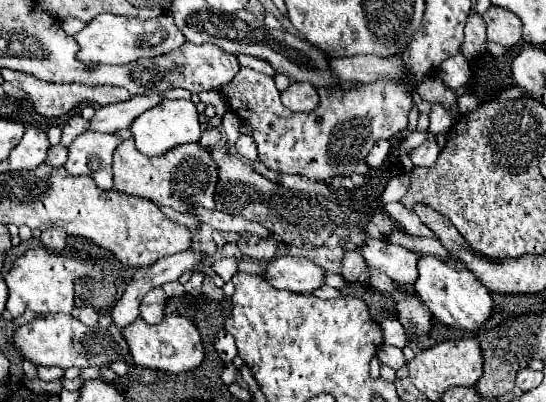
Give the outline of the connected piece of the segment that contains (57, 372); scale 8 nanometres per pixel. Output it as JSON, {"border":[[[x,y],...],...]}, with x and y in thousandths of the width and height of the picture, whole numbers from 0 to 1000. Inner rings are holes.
{"border":[[[70,913],[70,938],[77,943],[77,948],[103,948],[103,943],[110,943],[117,933],[117,918],[114,913]]]}

